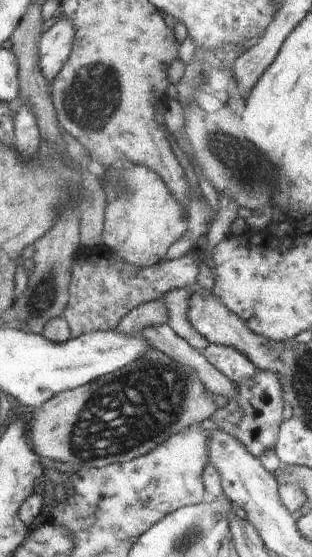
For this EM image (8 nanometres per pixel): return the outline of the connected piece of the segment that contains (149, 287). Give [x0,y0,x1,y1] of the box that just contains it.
[63,244,199,338]

